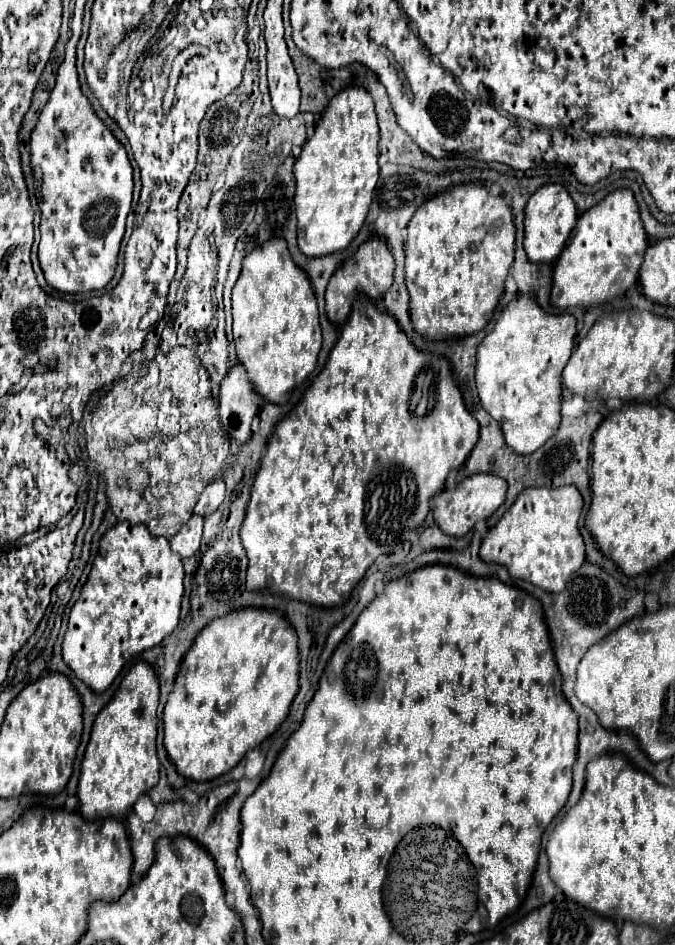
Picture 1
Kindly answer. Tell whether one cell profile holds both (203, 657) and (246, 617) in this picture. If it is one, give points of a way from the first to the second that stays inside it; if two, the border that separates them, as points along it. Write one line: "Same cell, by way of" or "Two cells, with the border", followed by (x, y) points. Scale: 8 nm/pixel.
Same cell, by way of (226, 644)

